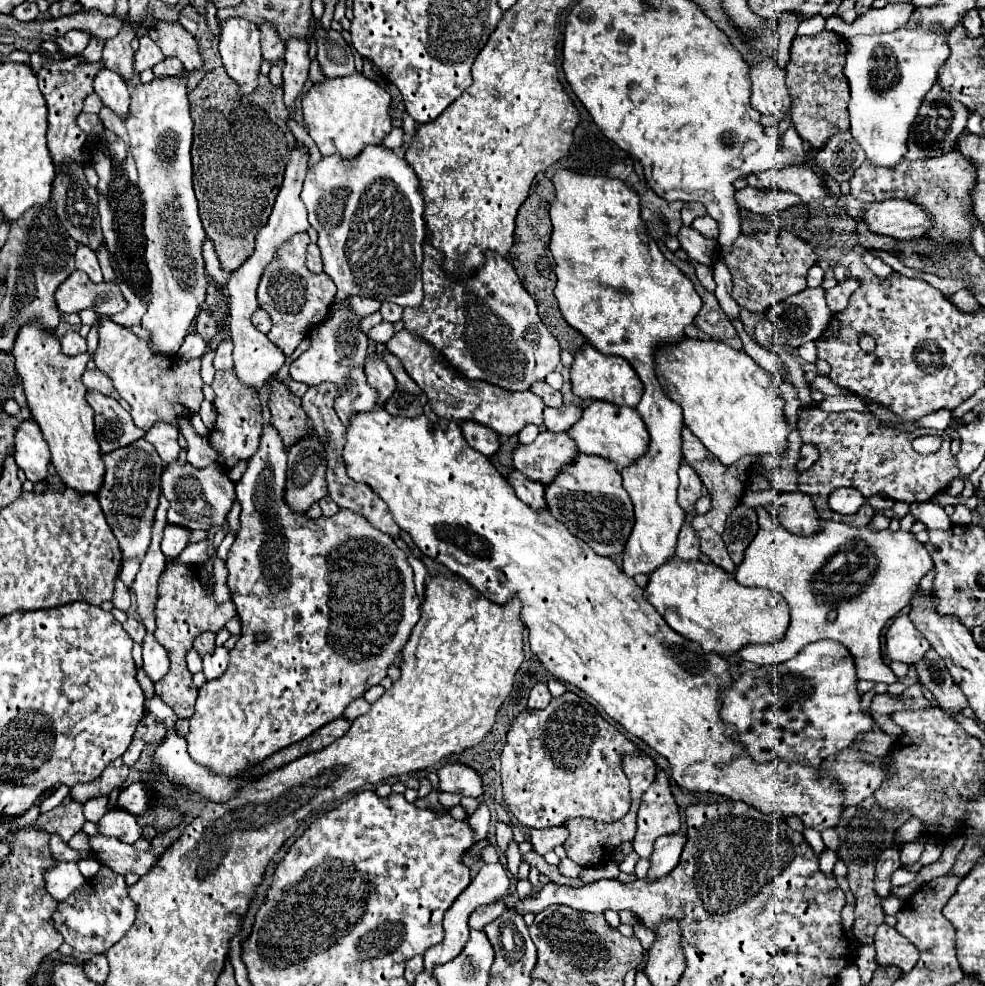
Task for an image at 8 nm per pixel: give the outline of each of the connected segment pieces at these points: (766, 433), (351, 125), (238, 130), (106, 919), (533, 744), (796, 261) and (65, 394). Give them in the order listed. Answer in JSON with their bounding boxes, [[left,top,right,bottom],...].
[[654,338,790,466],[302,72,392,158],[190,68,296,272],[52,866,137,954],[500,692,638,828],[724,232,816,312],[12,322,104,496]]

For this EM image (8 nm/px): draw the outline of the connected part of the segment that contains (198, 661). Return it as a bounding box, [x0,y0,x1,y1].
[186,648,202,674]

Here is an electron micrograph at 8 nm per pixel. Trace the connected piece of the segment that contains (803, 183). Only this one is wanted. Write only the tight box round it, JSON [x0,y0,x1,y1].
[744,166,828,202]

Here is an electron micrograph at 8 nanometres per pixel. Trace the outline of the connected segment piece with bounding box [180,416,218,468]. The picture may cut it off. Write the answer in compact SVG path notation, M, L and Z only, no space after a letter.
M184 416L180 420L180 432L188 440L188 454L186 454L188 464L192 464L194 468L206 468L216 462L216 458L218 458L216 450L212 450L208 438L200 438L194 434L194 428L192 428L188 416Z

